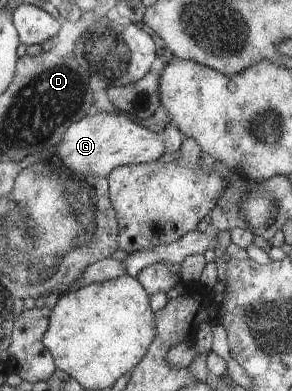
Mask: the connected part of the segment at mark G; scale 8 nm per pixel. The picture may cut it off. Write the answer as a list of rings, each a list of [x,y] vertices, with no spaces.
[[[94,111],[88,117],[71,125],[59,145],[59,157],[71,172],[81,176],[107,178],[116,168],[128,164],[147,164],[165,154],[163,141],[155,139],[151,131],[139,127],[122,111],[106,113]]]

